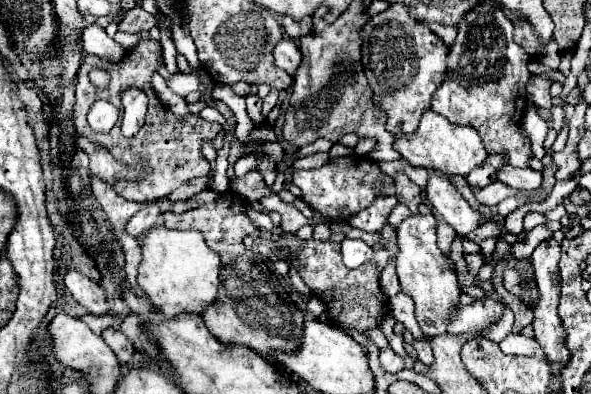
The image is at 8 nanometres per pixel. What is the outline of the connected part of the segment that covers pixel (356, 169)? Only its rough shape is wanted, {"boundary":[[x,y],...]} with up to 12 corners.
{"boundary":[[352,156],[292,170],[302,200],[334,222],[368,208],[380,168]]}

